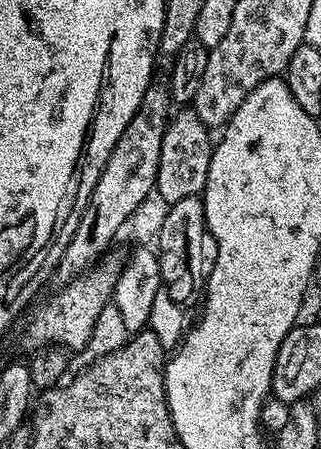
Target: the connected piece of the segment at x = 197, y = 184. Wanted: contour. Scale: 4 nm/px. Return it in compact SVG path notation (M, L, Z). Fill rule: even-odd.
M181 108L170 117L163 132L163 148L159 148L159 172L157 173L156 197L161 197L165 204L187 200L187 196L204 195L207 184L207 172L211 168L211 156L215 138L210 127L199 120L192 108Z

